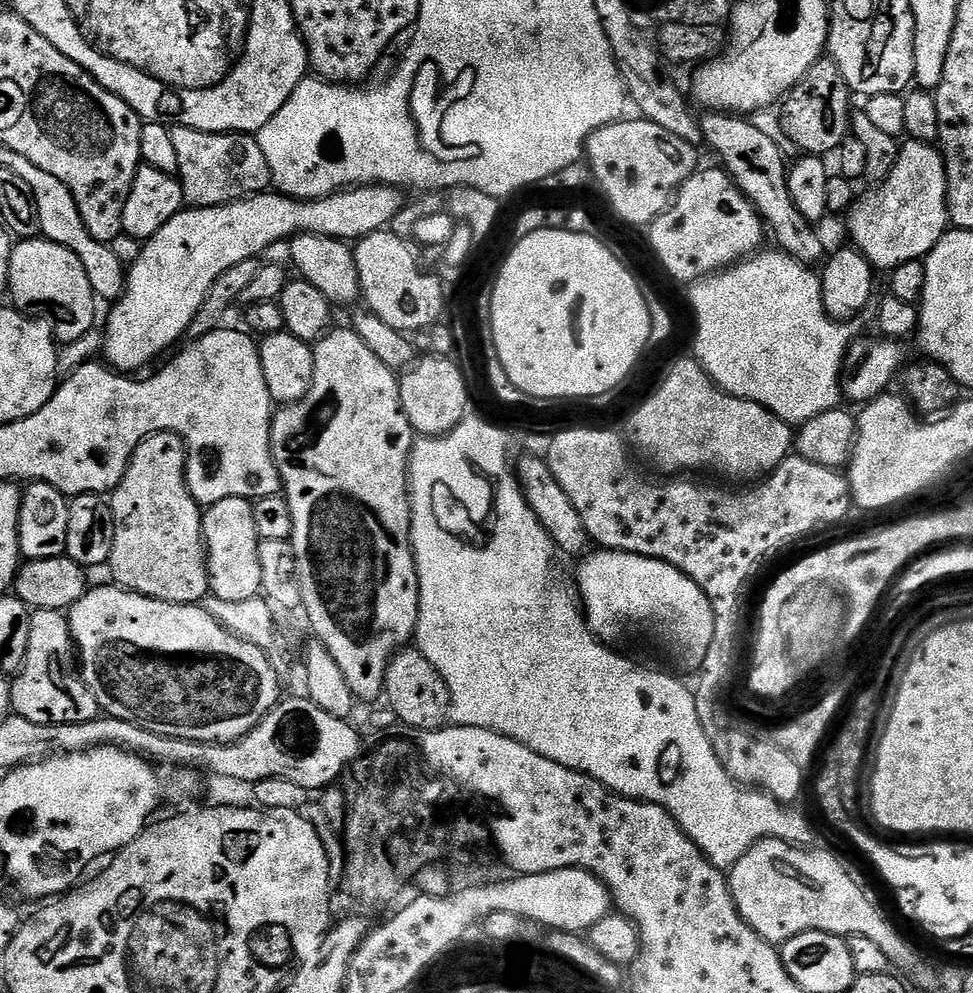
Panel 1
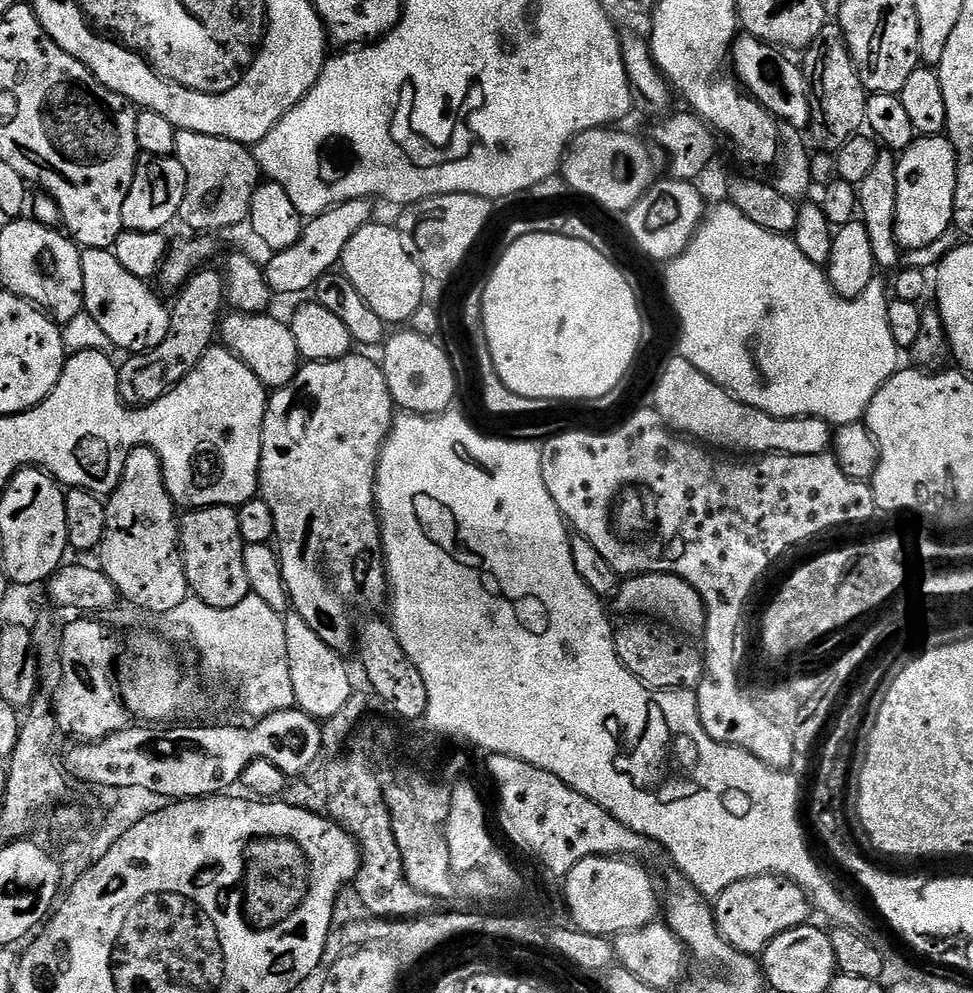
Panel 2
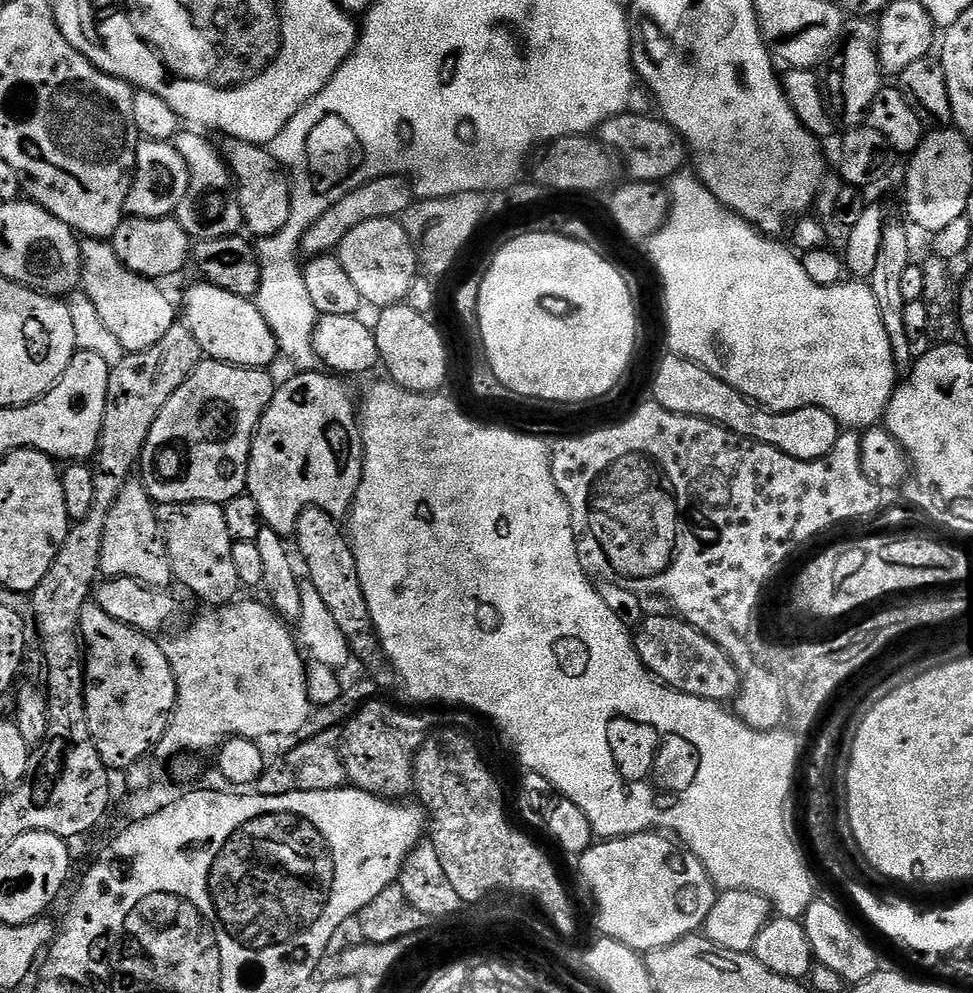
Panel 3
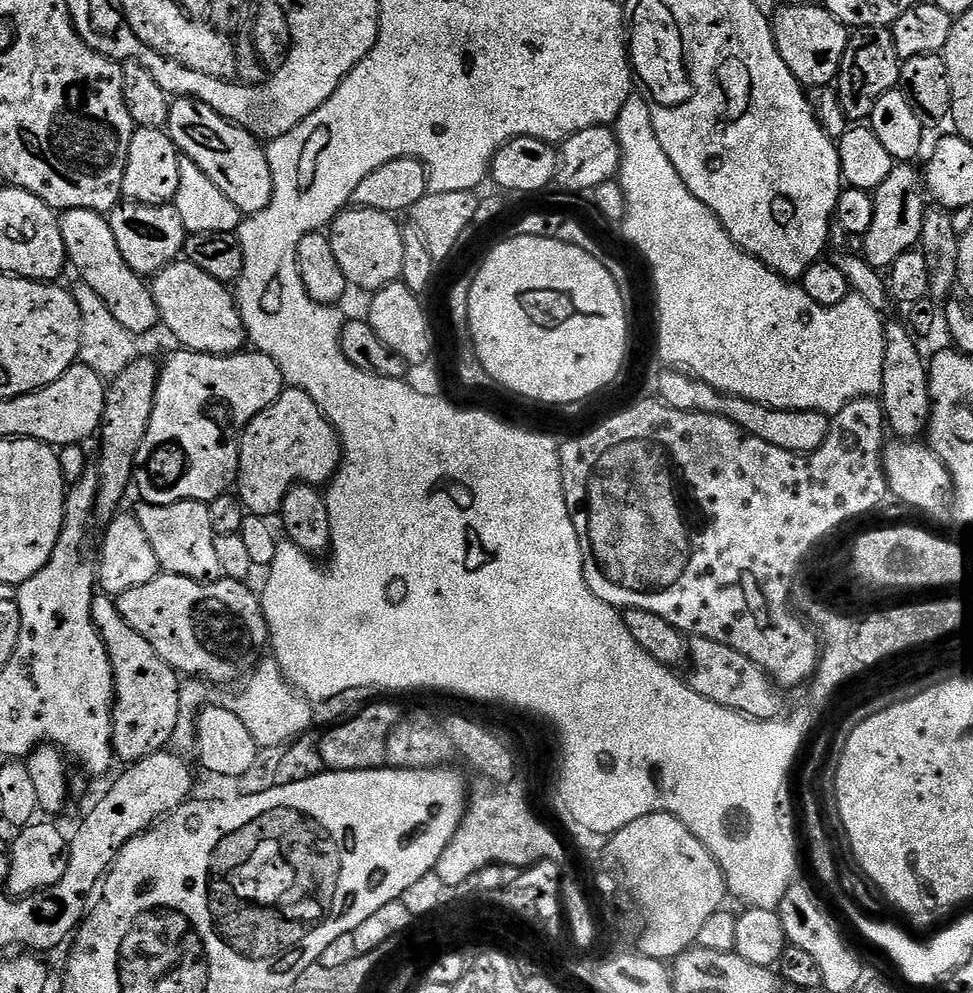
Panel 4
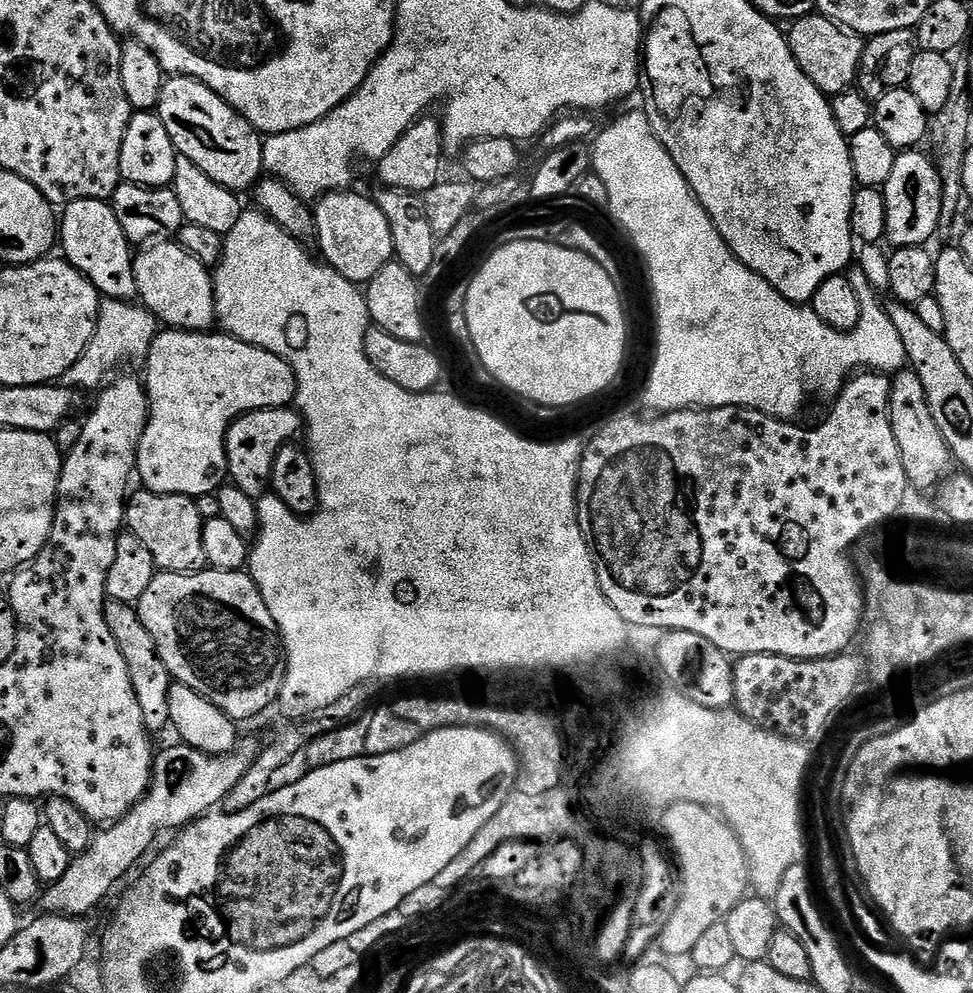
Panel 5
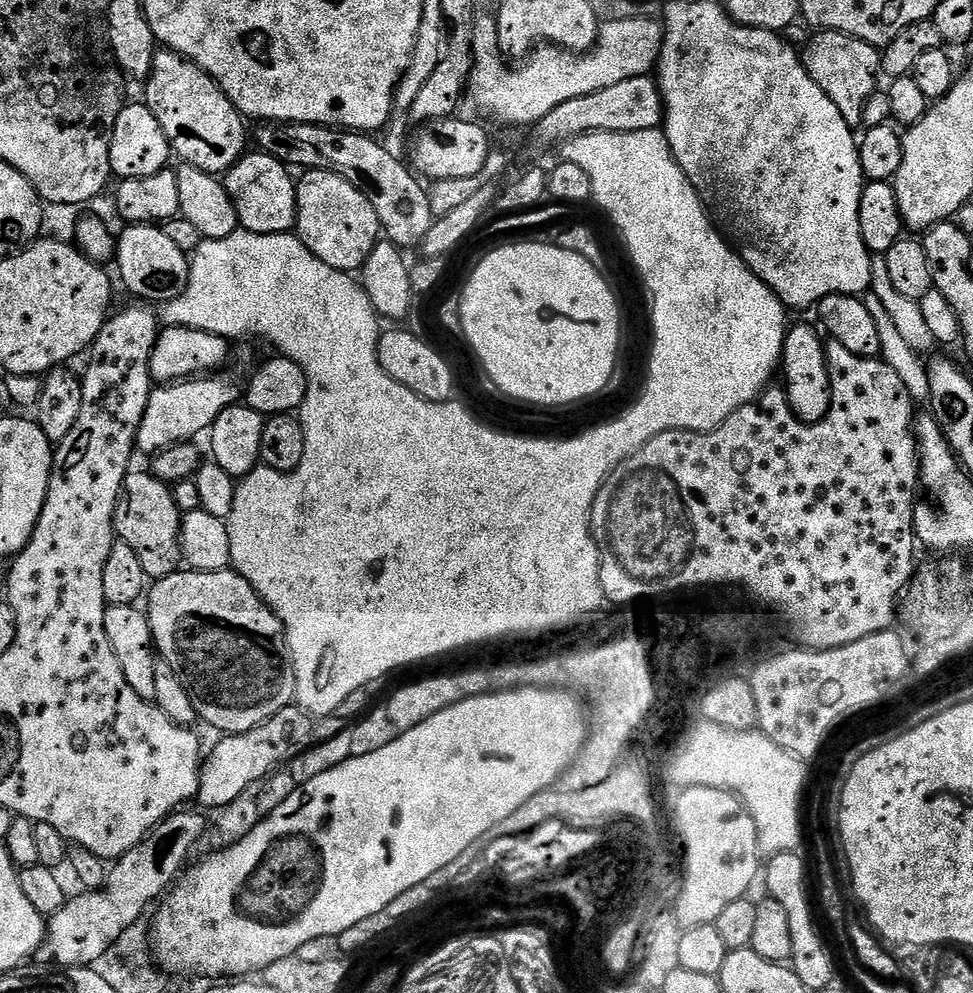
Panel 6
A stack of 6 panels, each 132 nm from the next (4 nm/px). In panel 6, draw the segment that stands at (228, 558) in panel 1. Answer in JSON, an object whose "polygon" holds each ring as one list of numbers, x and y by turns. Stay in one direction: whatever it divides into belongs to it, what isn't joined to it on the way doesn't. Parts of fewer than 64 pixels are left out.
{"polygon":[[129,471,128,477,124,479,112,527,115,539,126,542,126,546,130,546,134,554,138,554,138,562,142,562,142,570,147,574,149,581,155,582,181,571,182,513,175,502,173,489,165,481,159,480,151,471,136,471]]}

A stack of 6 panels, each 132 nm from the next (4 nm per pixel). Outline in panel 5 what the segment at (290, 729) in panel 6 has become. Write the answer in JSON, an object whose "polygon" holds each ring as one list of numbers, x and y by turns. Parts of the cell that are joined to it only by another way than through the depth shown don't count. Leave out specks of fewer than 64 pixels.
{"polygon":[[241,739,233,752,225,756,211,756,205,752,199,752,188,747,187,744,177,743,177,748,168,748,165,752,157,751,152,762,152,783,148,785,148,791,120,820,113,820,103,830,97,831,92,837,91,846,86,851,79,853,73,859,72,865,55,882,49,883,40,893,39,907,45,913,58,916,87,917,87,912,92,912,112,892,112,887,139,862,153,851,152,843,159,838,160,832,172,832,188,827,193,820,199,820,201,816,207,816,213,810,219,809,224,803,226,794,234,790,234,786,254,766,262,747,261,741]]}

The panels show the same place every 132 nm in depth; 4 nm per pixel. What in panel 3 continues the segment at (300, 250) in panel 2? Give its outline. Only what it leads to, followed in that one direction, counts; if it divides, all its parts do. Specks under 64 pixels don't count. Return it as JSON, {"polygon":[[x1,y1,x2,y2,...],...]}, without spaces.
{"polygon":[[401,175,367,180,362,186,358,186,358,190,334,202,334,206,330,206,330,210,326,210,326,214,322,214,322,218,318,218,318,222,314,222,310,230,306,230,300,243,301,253,308,258,335,253,339,249,342,238,346,238,346,234,354,230,354,226,362,226,362,222,375,220,395,220,403,216,404,211,413,202,414,189,411,183]]}

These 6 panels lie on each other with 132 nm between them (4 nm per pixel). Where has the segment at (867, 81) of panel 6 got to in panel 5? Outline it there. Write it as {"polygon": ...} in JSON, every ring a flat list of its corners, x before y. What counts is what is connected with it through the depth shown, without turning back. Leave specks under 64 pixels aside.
{"polygon":[[819,14,793,20,789,28,792,29,787,29,786,35,790,50,806,78,810,78,810,82,814,82,820,92,831,98,855,85,864,53,865,41,861,37]]}

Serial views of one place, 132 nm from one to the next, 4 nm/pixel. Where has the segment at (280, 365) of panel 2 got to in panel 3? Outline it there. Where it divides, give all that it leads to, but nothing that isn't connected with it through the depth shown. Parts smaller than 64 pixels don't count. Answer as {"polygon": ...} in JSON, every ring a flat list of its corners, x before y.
{"polygon":[[199,283,183,293,182,323,194,334,201,353,209,360,221,360,239,368,271,369,280,356,280,347,255,302,247,296,230,294,230,290,218,290,213,284]]}

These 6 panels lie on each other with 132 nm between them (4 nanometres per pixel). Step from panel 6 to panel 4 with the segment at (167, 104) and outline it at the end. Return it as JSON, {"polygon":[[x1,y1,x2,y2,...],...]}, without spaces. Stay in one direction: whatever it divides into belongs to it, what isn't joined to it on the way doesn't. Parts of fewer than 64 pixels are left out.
{"polygon":[[182,96,172,100,166,131,181,153,193,160,245,217,270,206,275,188,268,153,265,145,245,128,231,124,225,116,206,106,206,102]]}

